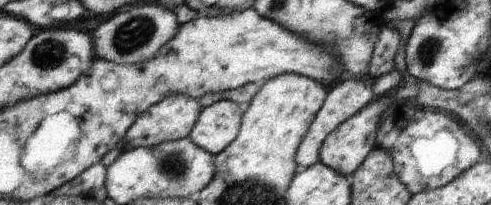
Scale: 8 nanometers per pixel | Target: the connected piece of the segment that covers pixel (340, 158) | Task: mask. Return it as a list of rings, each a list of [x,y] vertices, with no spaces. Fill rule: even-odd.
[[[419,18],[404,21],[393,20],[389,22],[393,24],[393,28],[399,32],[399,36],[401,37],[401,45],[395,56],[395,67],[404,76],[405,83],[403,87],[398,88],[388,96],[381,97],[381,100],[377,100],[377,102],[374,100],[371,101],[369,106],[365,106],[361,112],[357,112],[355,116],[352,116],[349,120],[345,120],[343,124],[335,128],[323,141],[319,151],[319,163],[328,166],[333,172],[339,172],[339,174],[343,174],[343,176],[351,176],[351,174],[363,164],[365,158],[369,156],[369,152],[374,149],[375,136],[377,130],[379,130],[379,116],[389,108],[391,100],[395,100],[396,98],[414,100],[417,94],[419,94],[419,88],[417,87],[419,81],[406,72],[407,66],[405,62],[405,45],[408,44],[408,38],[417,20],[419,20]]]

